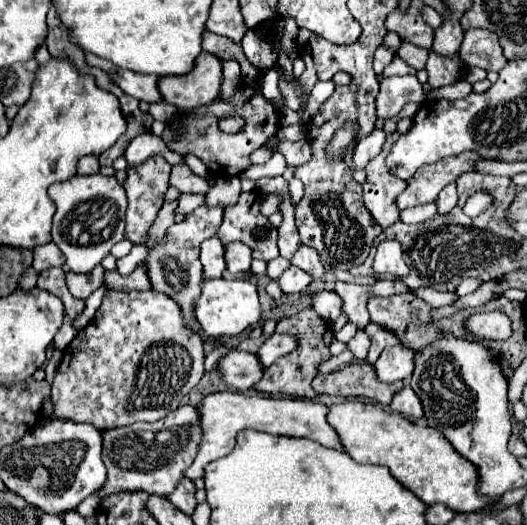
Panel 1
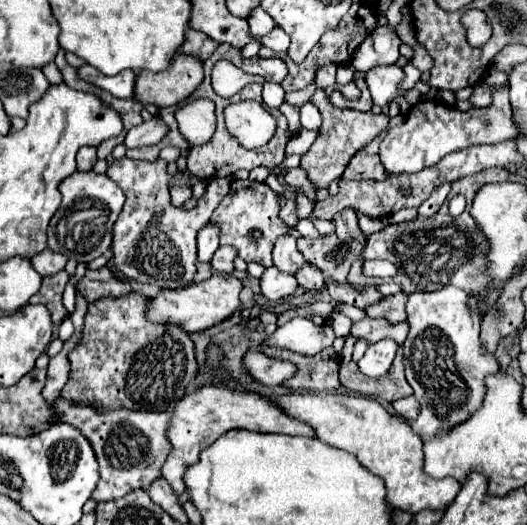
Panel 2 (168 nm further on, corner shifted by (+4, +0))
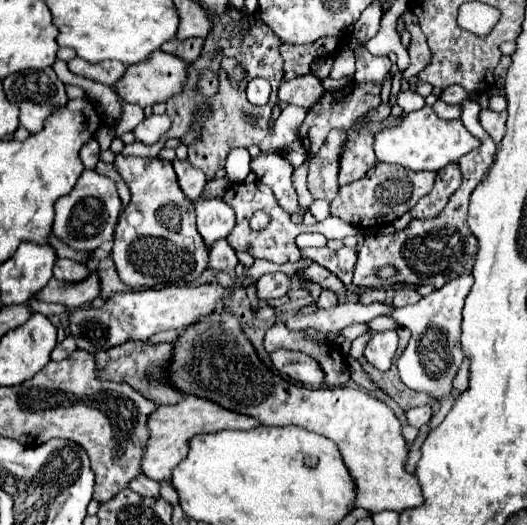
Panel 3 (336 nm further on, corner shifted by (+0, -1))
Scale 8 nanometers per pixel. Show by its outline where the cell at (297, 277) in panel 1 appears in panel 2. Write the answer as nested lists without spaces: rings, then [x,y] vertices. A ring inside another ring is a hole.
[[[268,267],[260,277],[260,287],[266,299],[278,301],[290,297],[298,289],[298,281],[292,273],[282,273],[276,267]]]

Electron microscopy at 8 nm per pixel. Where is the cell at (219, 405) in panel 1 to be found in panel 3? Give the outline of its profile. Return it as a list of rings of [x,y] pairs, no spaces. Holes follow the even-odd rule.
[[[186,396],[182,402],[178,404],[170,404],[170,406],[158,406],[150,418],[148,418],[148,444],[144,448],[142,454],[142,472],[156,480],[170,480],[170,472],[174,466],[178,466],[178,460],[182,460],[182,456],[186,456],[186,444],[190,440],[190,436],[202,434],[202,432],[218,432],[224,428],[238,428],[238,430],[250,430],[260,426],[258,420],[250,418],[250,416],[242,416],[236,412],[226,412],[224,408],[218,408],[218,404],[210,404],[208,400],[198,400],[196,396]]]

